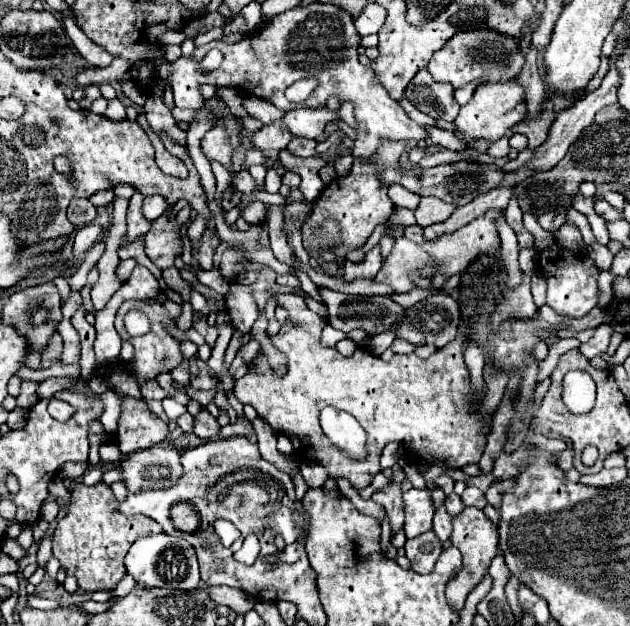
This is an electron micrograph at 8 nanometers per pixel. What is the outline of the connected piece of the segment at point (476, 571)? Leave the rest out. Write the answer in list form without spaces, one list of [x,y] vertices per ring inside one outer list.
[[[464,508],[460,514],[452,516],[452,536],[450,536],[450,542],[452,542],[452,546],[456,546],[462,552],[464,570],[454,580],[448,582],[448,586],[446,586],[446,598],[448,598],[448,602],[454,608],[462,610],[468,592],[482,580],[482,576],[486,574],[486,570],[490,566],[490,560],[498,552],[498,530],[484,516],[482,510],[478,510],[478,508]]]

